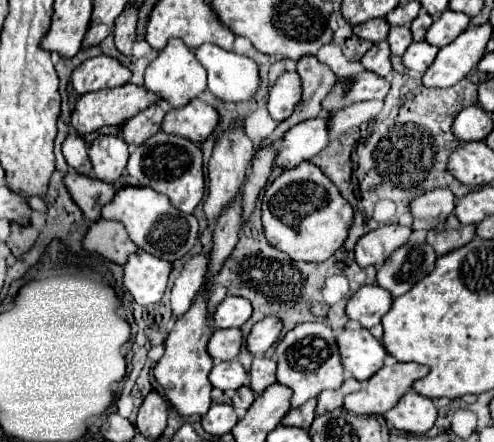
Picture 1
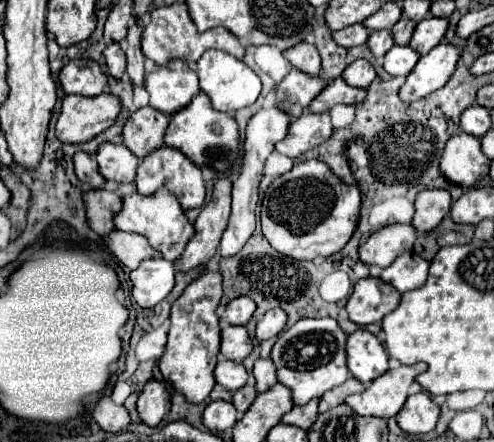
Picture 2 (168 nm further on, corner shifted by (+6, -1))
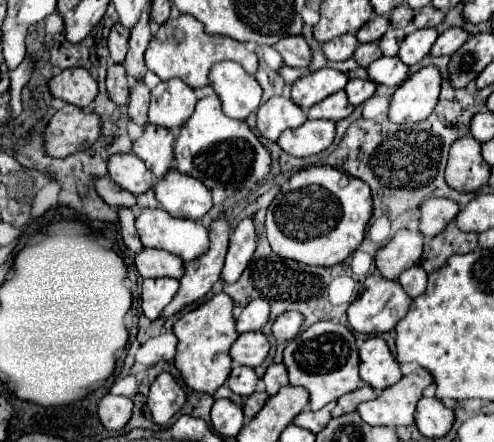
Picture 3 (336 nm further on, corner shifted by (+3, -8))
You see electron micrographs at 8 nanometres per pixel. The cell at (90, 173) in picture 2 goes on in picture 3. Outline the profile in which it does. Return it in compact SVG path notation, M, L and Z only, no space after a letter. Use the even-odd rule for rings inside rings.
M100 176L100 178L92 180L92 182L94 182L94 186L96 186L98 196L100 196L106 204L110 204L112 208L120 208L120 206L134 208L134 206L136 206L136 198L134 198L134 194L122 190L122 188L120 188L118 184L114 184L110 178Z

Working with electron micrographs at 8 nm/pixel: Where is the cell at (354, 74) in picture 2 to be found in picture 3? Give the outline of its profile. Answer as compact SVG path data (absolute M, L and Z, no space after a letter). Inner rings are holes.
M350 78L346 84L346 94L348 94L348 102L358 106L364 100L368 100L374 92L376 92L376 84L372 80L362 80L362 78Z

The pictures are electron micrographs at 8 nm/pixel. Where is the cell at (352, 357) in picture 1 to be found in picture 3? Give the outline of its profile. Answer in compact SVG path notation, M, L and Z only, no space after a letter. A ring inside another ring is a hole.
M368 338L360 346L360 378L374 390L384 390L396 384L400 374L400 364L392 358L388 344L382 338Z

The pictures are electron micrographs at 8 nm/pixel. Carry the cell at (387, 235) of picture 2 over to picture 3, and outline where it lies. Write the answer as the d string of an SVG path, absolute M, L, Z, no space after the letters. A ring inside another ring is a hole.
M398 230L394 238L376 252L374 260L378 272L388 280L396 280L400 272L418 264L422 254L422 244L424 238L420 232Z

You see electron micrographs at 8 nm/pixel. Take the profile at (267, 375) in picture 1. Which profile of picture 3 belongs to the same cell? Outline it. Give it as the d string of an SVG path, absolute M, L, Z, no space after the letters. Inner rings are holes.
M272 364L272 366L268 366L268 370L266 370L262 380L266 384L268 396L274 396L280 388L288 386L288 372L286 372L284 364Z

